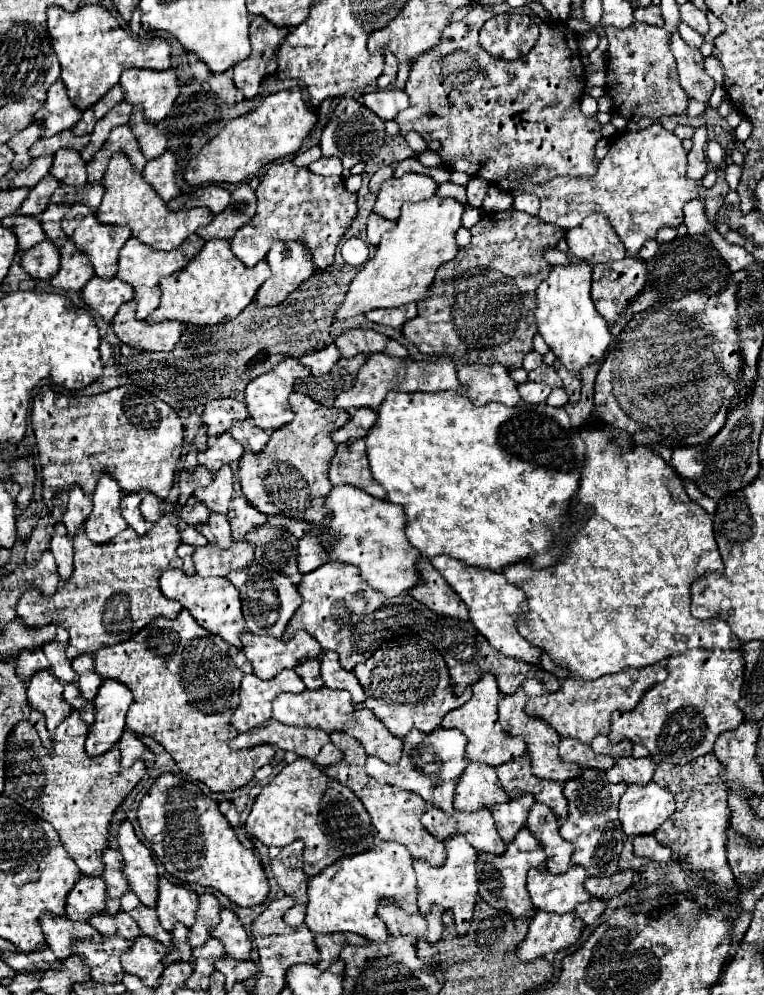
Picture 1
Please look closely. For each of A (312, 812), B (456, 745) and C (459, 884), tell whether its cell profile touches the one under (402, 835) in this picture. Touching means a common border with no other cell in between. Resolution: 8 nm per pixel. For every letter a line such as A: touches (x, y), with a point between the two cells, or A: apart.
A: touches (364, 806)
B: touches (396, 786)
C: touches (434, 865)

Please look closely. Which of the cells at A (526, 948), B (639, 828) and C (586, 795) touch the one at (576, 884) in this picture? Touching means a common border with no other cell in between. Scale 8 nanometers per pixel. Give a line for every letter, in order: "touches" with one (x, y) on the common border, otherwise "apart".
A: touches (553, 912)
B: apart
C: touches (582, 868)

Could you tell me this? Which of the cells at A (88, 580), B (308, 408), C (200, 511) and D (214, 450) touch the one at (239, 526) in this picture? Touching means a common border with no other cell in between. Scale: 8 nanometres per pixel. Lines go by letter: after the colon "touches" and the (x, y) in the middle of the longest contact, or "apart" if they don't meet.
A: apart
B: touches (255, 507)
C: apart
D: apart

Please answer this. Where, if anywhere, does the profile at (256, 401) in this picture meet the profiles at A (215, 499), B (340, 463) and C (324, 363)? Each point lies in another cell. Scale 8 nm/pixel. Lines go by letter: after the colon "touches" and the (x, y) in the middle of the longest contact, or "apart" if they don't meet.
A: apart
B: apart
C: touches (306, 366)

